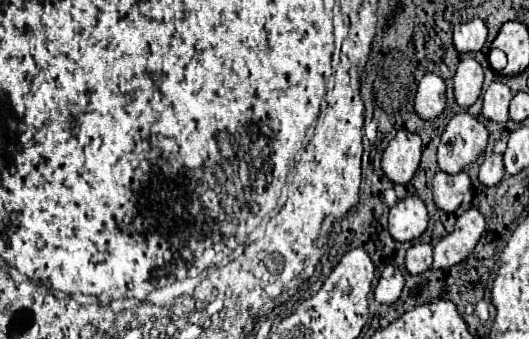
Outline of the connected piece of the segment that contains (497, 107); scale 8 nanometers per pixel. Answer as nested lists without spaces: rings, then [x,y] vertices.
[[[495,80],[483,94],[483,116],[495,122],[507,120],[511,98],[513,98],[511,88],[501,80]]]

